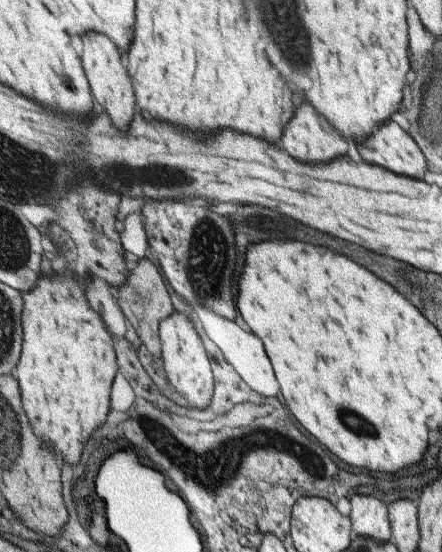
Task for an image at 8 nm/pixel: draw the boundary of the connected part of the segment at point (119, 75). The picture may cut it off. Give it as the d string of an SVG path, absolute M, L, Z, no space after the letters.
M88 31L88 35L82 35L82 69L88 83L91 95L96 98L94 103L100 105L102 111L112 115L112 123L120 127L120 131L126 131L132 113L134 113L134 91L128 69L122 63L122 55L116 51L116 45L102 33Z

